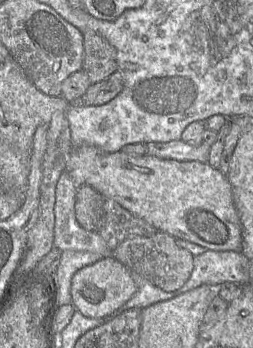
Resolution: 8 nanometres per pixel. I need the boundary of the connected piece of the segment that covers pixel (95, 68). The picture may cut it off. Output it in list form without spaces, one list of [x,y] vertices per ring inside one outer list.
[[[95,32],[83,33],[83,37],[83,71],[88,75],[91,84],[95,84],[117,71],[116,50]]]

